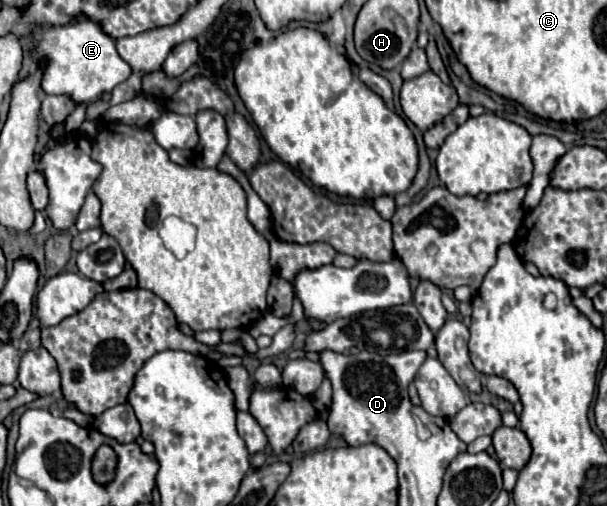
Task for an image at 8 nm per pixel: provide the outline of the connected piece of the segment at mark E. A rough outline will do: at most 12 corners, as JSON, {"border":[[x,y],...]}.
{"border":[[94,21],[50,27],[44,93],[96,103],[130,77]]}

